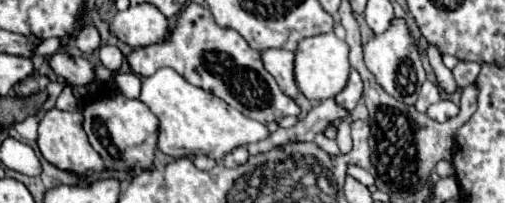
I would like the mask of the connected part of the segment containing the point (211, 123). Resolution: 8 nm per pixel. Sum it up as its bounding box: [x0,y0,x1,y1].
[139,67,269,161]

